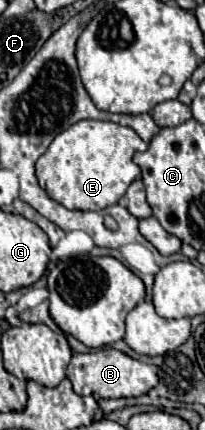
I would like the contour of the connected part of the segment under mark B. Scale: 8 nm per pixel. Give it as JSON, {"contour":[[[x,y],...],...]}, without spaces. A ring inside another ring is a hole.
{"contour":[[[103,347],[91,353],[73,353],[73,359],[67,367],[67,377],[73,383],[73,389],[81,393],[91,393],[93,397],[105,397],[105,399],[117,399],[117,397],[139,397],[145,395],[151,387],[157,385],[157,367],[151,363],[143,363],[137,359],[127,357],[125,353]]]}

